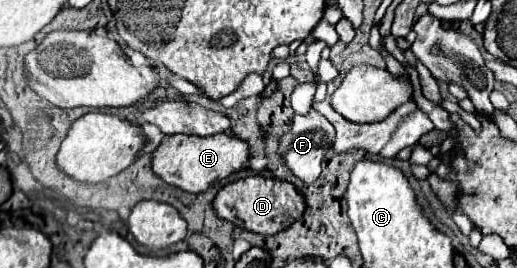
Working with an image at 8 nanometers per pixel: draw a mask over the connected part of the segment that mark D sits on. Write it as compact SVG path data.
M248 176L222 186L212 206L218 218L262 236L270 236L288 228L294 220L302 218L302 212L306 208L302 194L298 194L298 190L292 184L264 176Z

